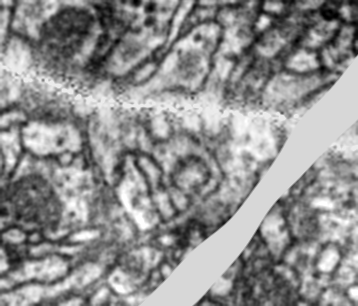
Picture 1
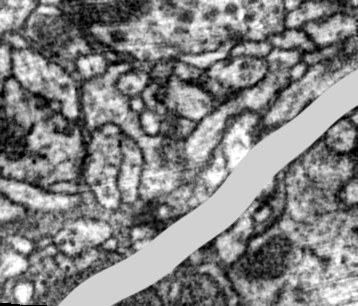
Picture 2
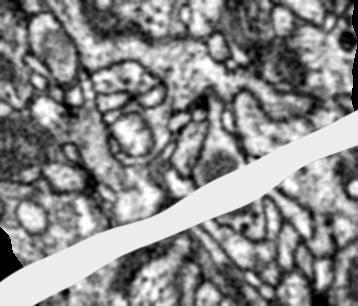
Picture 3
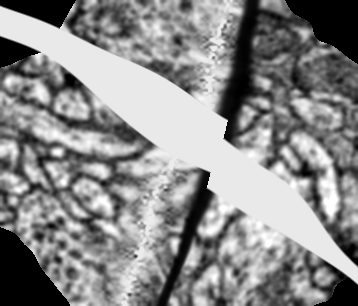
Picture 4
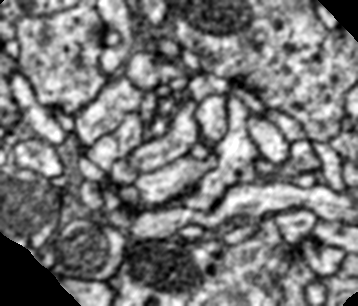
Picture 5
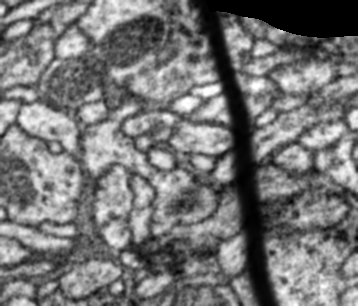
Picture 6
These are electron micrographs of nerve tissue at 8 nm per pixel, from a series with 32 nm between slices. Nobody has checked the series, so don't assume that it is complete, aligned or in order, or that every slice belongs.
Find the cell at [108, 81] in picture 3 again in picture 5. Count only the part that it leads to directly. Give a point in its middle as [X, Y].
[106, 110]

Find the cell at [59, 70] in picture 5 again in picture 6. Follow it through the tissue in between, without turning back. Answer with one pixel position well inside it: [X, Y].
[38, 187]

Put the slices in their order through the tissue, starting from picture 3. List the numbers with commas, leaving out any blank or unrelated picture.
3, 1, 6, 2, 4, 5

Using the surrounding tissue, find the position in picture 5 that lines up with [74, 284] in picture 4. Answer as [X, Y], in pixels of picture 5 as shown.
[287, 36]

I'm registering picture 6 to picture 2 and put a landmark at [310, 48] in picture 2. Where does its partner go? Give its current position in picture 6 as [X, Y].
[279, 96]

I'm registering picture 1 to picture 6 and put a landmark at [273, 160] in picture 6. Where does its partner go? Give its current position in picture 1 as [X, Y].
[283, 66]

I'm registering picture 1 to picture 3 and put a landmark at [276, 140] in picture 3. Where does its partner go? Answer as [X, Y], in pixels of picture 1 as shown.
[149, 21]

